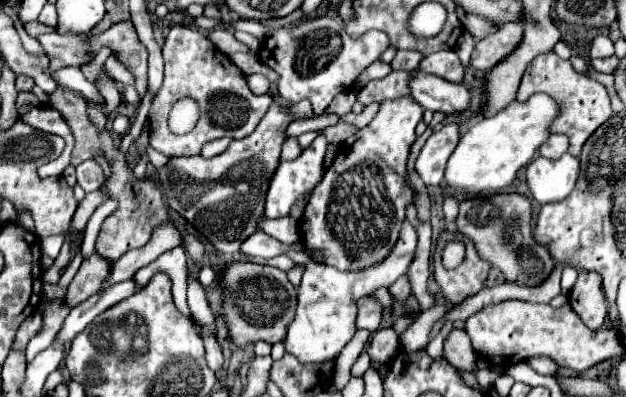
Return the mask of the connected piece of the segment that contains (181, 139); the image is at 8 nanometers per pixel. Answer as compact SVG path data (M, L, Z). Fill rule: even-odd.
M175 24L165 36L165 44L161 50L165 60L165 78L149 110L149 144L155 150L165 156L195 156L209 140L223 136L245 138L257 128L257 124L271 106L271 94L255 96L249 90L243 72L223 52L215 50L215 46L207 38L207 32ZM185 96L191 96L199 102L201 118L193 132L177 136L169 130L167 116L171 106Z

